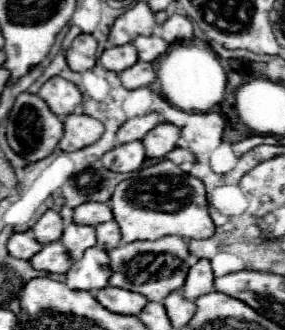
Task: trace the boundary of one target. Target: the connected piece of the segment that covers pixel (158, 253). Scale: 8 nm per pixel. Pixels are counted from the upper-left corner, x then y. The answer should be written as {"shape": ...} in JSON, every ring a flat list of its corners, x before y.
{"shape":[[163,236,157,240,121,244,109,252,109,258,113,270,109,286,139,292,151,302,161,302,171,292,179,290,185,284,189,270,189,250,187,242,181,236]]}

